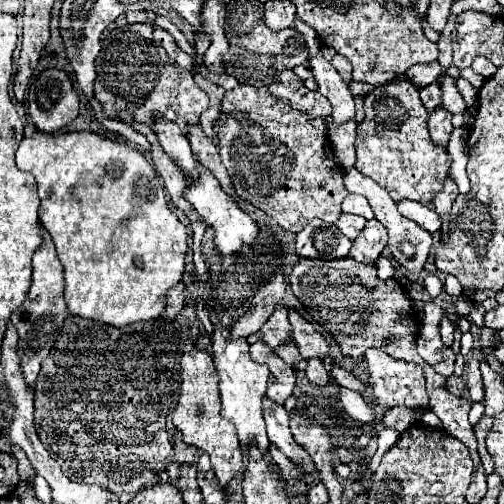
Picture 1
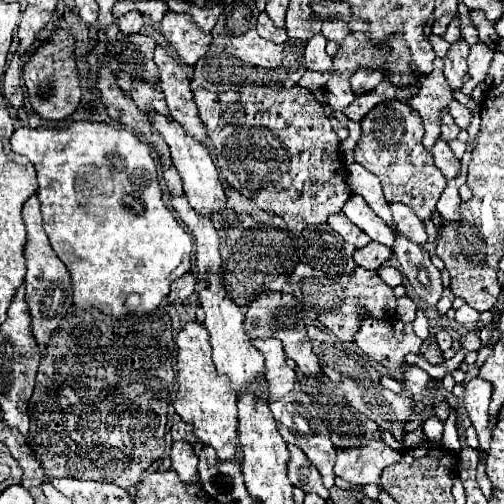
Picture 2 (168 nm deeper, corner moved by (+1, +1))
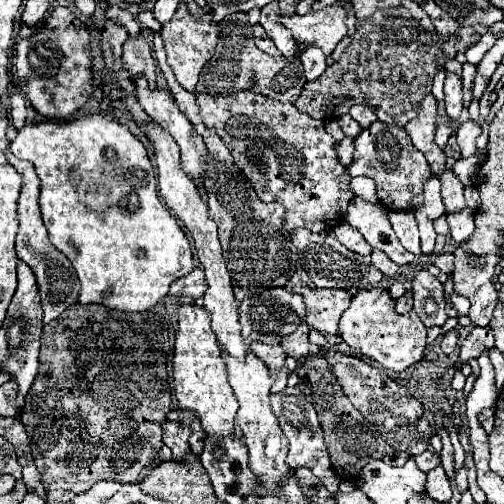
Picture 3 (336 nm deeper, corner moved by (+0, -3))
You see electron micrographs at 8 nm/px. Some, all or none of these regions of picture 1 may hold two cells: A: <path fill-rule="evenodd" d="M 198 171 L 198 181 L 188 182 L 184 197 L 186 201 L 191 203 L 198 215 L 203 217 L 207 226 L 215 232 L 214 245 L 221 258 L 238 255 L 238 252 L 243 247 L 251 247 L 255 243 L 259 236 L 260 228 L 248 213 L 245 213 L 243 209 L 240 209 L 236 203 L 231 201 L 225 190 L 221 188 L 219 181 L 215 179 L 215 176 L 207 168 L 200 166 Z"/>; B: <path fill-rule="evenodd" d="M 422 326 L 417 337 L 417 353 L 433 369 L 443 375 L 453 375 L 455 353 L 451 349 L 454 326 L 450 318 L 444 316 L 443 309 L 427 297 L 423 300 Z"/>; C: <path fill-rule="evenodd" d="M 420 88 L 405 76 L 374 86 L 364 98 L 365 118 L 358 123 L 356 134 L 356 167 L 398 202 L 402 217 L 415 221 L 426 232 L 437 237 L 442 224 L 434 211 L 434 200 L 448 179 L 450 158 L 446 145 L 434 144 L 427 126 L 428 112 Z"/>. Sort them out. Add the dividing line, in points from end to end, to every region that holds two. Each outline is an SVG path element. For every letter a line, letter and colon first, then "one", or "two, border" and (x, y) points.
A: one
B: two, border (444, 316), (438, 322), (438, 333), (442, 342), (450, 347)
C: two, border (397, 201), (411, 198), (433, 208)

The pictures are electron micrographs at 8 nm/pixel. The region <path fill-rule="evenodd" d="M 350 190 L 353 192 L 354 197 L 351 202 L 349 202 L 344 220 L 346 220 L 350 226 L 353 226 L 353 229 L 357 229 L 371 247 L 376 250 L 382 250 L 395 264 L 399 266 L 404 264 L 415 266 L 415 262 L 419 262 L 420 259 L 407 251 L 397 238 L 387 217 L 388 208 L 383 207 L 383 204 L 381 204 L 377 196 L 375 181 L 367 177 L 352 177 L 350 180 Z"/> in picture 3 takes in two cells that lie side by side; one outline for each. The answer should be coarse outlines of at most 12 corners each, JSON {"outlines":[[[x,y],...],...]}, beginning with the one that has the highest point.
{"outlines":[[[352,177],[350,190],[354,197],[383,207],[377,196],[375,181],[367,177]],[[359,197],[344,220],[371,247],[395,264],[415,266],[418,257],[402,246],[387,212]]]}

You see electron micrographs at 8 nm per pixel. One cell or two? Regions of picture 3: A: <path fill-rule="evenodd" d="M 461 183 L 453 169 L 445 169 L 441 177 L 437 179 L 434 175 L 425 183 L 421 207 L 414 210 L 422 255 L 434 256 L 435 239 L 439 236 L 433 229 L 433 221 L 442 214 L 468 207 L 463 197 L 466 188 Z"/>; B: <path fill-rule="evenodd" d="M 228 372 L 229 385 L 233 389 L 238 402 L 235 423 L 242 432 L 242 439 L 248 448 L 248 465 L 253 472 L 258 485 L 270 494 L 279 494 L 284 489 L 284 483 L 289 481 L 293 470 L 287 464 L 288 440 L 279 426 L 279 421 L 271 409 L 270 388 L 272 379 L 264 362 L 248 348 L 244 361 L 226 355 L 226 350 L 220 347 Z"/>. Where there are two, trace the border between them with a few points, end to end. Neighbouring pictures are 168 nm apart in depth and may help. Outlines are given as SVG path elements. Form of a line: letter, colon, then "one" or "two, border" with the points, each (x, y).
A: two, border (438, 178), (440, 181), (440, 196), (446, 212)
B: one

